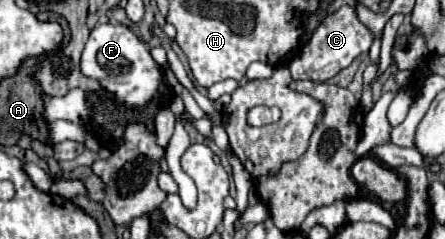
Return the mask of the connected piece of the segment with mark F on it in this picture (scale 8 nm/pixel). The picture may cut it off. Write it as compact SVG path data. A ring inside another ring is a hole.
M112 23L96 25L90 31L90 37L82 51L80 71L86 77L96 79L104 91L114 95L118 105L124 105L128 109L144 107L146 103L150 103L150 99L158 93L164 75L162 67L152 59L150 47L126 25L112 25Z

